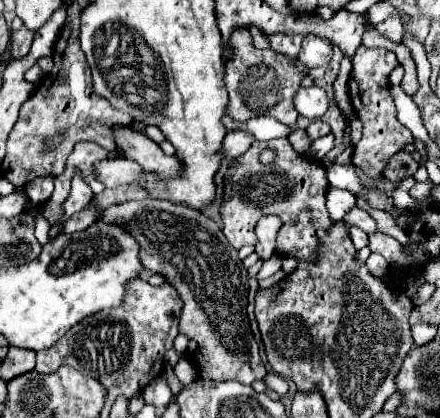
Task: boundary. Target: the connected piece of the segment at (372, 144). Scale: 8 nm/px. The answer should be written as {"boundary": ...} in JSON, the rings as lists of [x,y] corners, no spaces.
{"boundary":[[[360,45],[354,55],[354,67],[348,79],[348,91],[352,97],[352,107],[364,123],[364,133],[362,133],[362,141],[354,147],[352,163],[358,169],[362,169],[368,177],[382,173],[386,161],[414,139],[412,133],[396,119],[396,107],[388,89],[388,73],[398,65],[400,63],[394,51],[388,49],[378,49],[378,47],[368,49],[366,45]]]}

